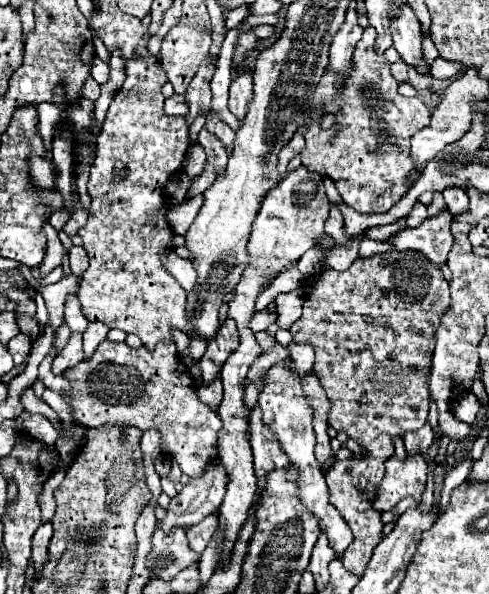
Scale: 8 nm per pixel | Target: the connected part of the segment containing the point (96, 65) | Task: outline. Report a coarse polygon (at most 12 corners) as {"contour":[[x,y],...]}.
{"contour":[[94,58],[91,76],[99,85],[109,79],[109,65]]}

